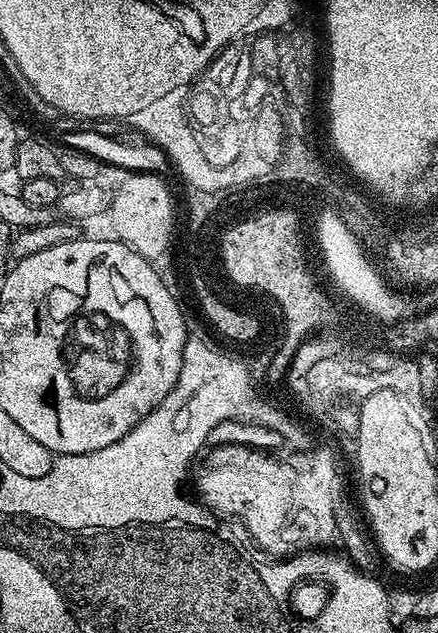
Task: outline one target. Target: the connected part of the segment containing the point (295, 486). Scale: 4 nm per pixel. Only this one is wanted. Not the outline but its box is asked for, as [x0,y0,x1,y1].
[196,443,340,552]

